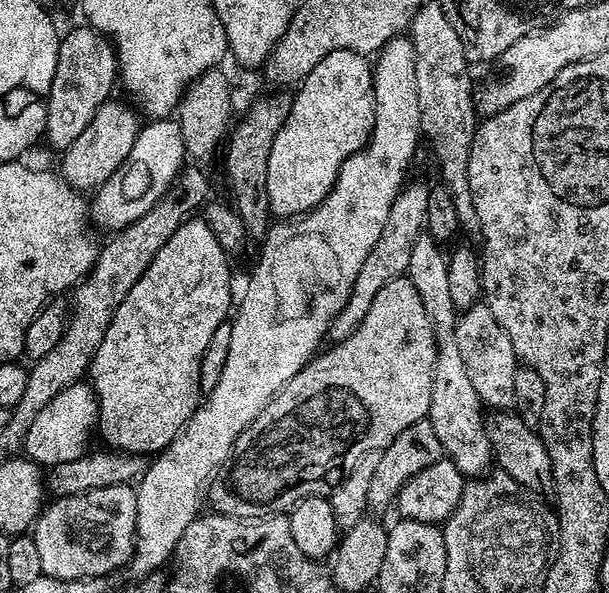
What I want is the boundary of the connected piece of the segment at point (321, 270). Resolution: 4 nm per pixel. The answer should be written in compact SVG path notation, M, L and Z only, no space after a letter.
M397 37L391 39L385 47L380 48L374 59L374 74L372 76L372 94L376 96L376 120L372 126L372 135L368 138L368 144L358 153L351 155L340 166L340 172L336 178L336 184L332 187L332 192L313 211L299 217L289 218L287 221L273 222L269 226L267 235L263 236L261 243L264 244L260 247L260 260L257 261L256 268L253 269L252 276L248 279L248 288L245 289L244 296L241 299L239 296L238 306L235 308L234 318L231 320L230 353L226 353L226 365L222 365L222 377L218 377L218 385L214 385L214 389L207 392L206 398L197 407L194 414L188 418L188 424L180 430L177 439L169 447L159 452L158 457L149 462L148 468L144 470L144 474L140 476L135 484L137 540L136 549L132 552L130 560L130 571L133 571L133 576L143 577L153 574L160 569L164 562L165 566L175 556L178 541L182 537L182 533L186 533L186 525L193 523L201 514L202 508L200 506L205 506L208 485L212 482L218 468L228 462L228 455L232 452L234 441L242 433L242 429L246 429L246 425L250 425L250 421L254 421L254 417L258 417L258 413L262 413L262 409L266 409L268 402L284 388L286 381L290 381L290 377L294 377L299 373L308 364L309 359L317 354L318 348L321 346L319 343L325 342L328 329L332 326L332 318L346 305L346 301L350 297L350 289L358 277L358 269L362 269L362 261L366 261L370 249L376 244L378 237L382 237L382 229L390 217L390 205L394 205L401 187L405 186L406 178L404 179L404 174L408 171L408 162L412 159L416 142L422 139L415 69L416 58L414 57L411 38Z

